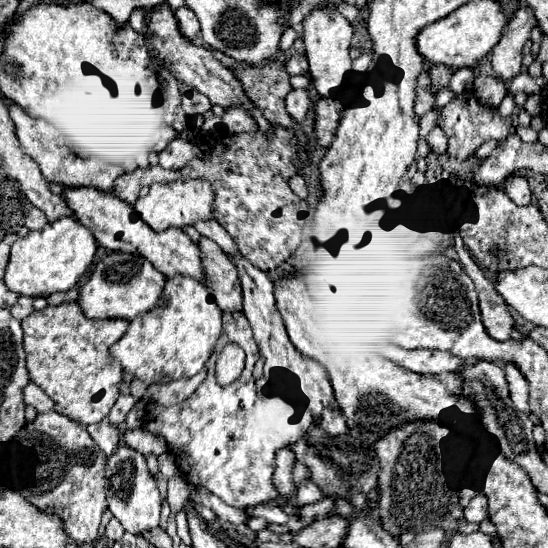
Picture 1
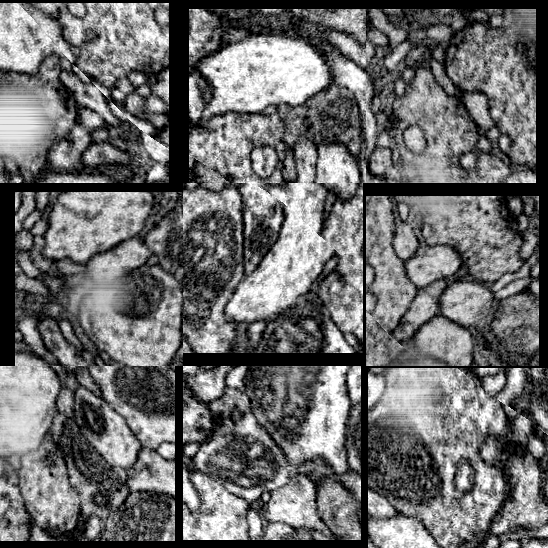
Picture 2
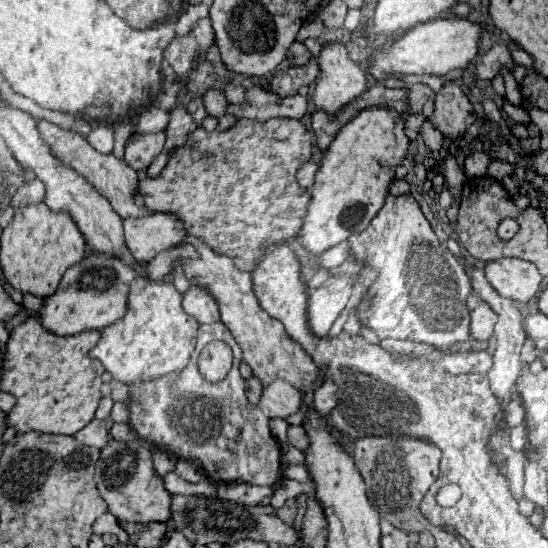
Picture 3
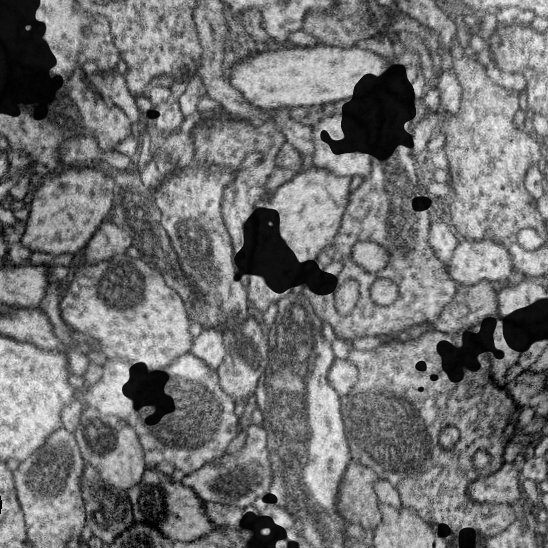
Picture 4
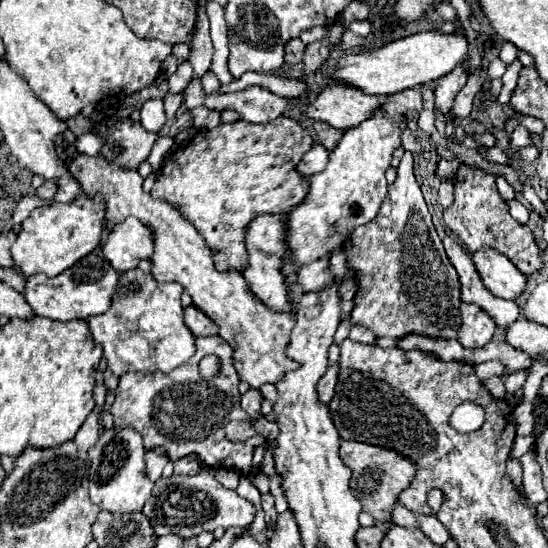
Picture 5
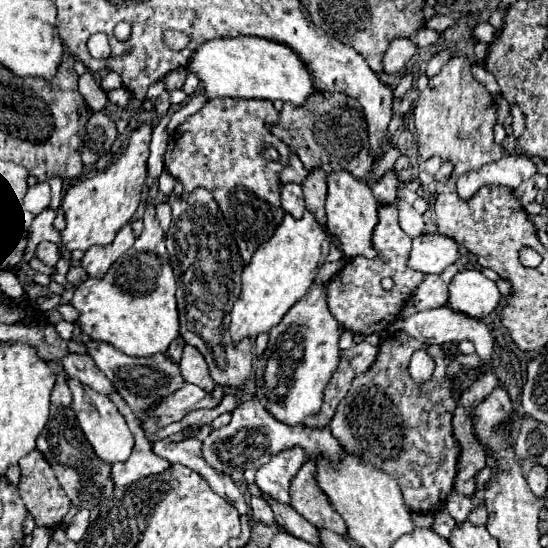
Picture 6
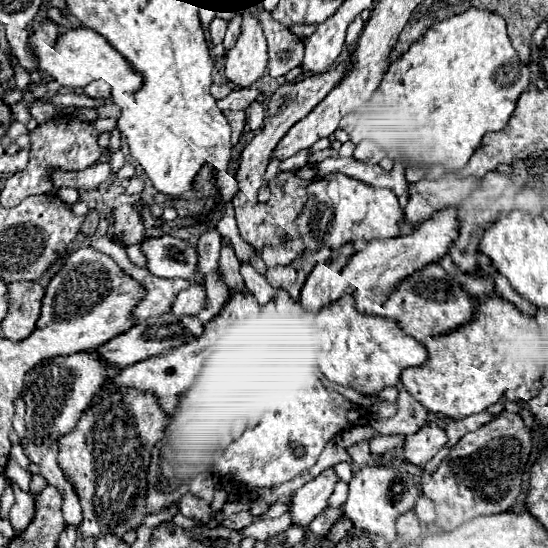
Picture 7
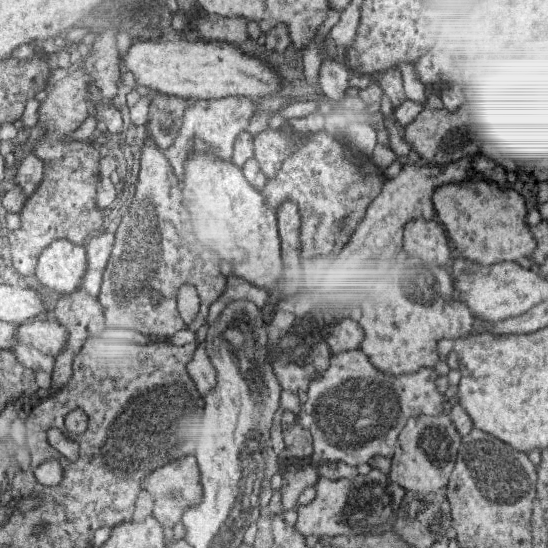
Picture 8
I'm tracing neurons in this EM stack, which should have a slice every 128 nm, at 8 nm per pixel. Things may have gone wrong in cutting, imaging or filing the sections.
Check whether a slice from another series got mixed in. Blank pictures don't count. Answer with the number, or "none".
none

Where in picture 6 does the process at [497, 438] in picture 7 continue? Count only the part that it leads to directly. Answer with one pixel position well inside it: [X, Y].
[39, 489]

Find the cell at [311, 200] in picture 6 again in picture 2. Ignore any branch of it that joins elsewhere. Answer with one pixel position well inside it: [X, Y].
[306, 154]

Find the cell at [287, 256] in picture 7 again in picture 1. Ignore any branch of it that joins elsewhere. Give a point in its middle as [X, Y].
[215, 231]

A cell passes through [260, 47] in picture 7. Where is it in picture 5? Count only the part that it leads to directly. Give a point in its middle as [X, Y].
[344, 105]

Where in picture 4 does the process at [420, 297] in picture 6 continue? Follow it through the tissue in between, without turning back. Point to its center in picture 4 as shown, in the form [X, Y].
[476, 304]

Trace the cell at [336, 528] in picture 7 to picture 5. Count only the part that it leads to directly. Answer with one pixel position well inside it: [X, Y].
[129, 538]

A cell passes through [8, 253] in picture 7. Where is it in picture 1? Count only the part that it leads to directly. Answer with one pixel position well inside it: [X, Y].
[505, 238]

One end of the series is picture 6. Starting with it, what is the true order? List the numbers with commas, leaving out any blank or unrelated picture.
6, 2, 4, 8, 5, 3, 1, 7

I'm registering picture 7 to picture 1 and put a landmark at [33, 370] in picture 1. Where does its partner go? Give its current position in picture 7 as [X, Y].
[545, 392]

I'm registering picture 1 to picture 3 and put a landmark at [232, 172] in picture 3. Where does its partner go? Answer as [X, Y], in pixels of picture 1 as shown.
[230, 153]

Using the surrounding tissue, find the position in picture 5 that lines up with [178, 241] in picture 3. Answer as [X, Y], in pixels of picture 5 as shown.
[180, 239]

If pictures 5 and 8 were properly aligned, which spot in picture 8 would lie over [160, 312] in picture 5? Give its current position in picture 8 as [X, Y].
[383, 315]

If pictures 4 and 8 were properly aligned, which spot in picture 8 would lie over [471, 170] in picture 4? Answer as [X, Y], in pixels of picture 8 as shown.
[83, 171]

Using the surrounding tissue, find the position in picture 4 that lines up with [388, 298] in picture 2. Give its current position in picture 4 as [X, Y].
[408, 286]

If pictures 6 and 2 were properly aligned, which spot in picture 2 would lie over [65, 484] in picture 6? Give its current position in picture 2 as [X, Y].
[67, 480]

